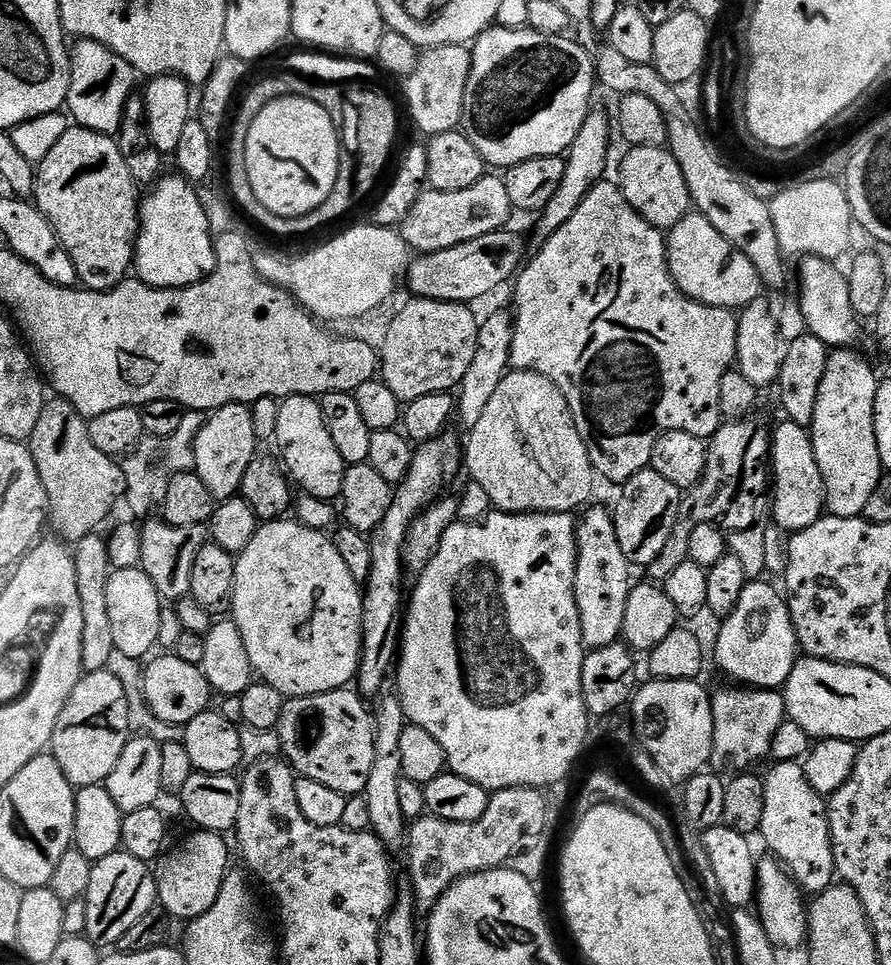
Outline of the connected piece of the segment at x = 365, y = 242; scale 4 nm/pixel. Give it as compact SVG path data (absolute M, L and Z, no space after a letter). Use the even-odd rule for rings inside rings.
M368 222L368 224L360 224L357 228L348 228L341 236L336 236L333 240L328 240L325 244L320 244L317 248L309 250L305 256L296 256L291 260L288 256L283 256L280 252L259 252L257 251L254 256L256 262L256 269L258 274L271 284L277 284L279 288L284 288L291 296L295 297L296 303L304 308L306 311L311 312L317 320L321 322L329 322L328 320L356 320L359 316L368 316L375 310L379 304L384 304L388 300L388 295L396 288L396 283L401 283L402 277L407 273L410 263L410 249L407 242L404 241L403 235L396 228L380 228L375 222Z

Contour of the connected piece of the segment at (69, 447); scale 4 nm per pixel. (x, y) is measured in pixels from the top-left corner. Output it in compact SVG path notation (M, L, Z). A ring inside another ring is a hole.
M52 398L44 405L38 418L38 426L34 426L30 437L32 457L38 466L38 474L42 478L42 486L46 486L48 499L48 514L50 528L64 542L75 542L87 535L95 533L99 524L116 508L116 503L125 499L124 470L113 457L102 454L94 442L90 442L88 426L83 416L80 416L66 401Z

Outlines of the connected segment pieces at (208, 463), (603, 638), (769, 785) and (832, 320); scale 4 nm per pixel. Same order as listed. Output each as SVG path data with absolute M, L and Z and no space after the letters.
M227 404L217 408L205 419L202 430L194 442L194 471L202 478L206 490L210 490L213 501L223 502L233 499L246 478L246 466L258 455L258 441L254 434L252 409L246 404Z
M591 508L583 513L584 517L579 517L576 526L574 578L578 614L582 622L582 638L585 649L588 650L610 646L621 639L622 618L626 618L626 598L630 598L630 590L634 587L633 569L626 554L622 554L622 546L618 546L613 513L609 509L607 512L604 508Z
M800 762L773 763L768 776L763 777L766 790L766 810L762 810L762 826L759 835L764 836L764 844L771 855L779 860L792 875L792 879L808 894L819 894L837 883L836 863L832 849L832 835L828 821L828 805L825 797L814 790L807 781L804 765Z
M805 256L800 264L800 290L798 297L800 309L805 315L810 334L814 338L822 338L829 349L857 347L860 340L861 317L857 316L854 306L850 303L850 286L847 275L839 272L831 259L816 256Z

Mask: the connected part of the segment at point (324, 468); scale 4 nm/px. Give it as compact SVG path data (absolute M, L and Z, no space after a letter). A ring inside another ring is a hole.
M283 397L278 410L274 444L280 447L281 457L279 456L279 459L290 477L291 483L303 495L329 502L335 501L339 497L346 465L342 454L338 454L338 446L334 446L334 438L330 438L330 430L326 426L326 418L322 418L322 406L317 397Z

